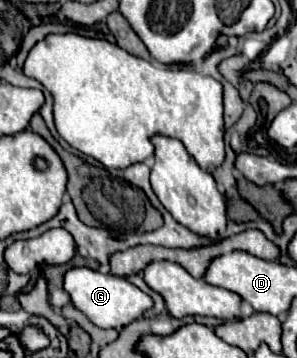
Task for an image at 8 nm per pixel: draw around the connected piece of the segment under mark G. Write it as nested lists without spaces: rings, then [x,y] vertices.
[[[88,267],[71,268],[65,274],[65,290],[69,292],[75,308],[79,308],[99,328],[121,330],[123,326],[141,318],[143,312],[153,306],[151,296],[133,286],[126,277],[101,274]]]

